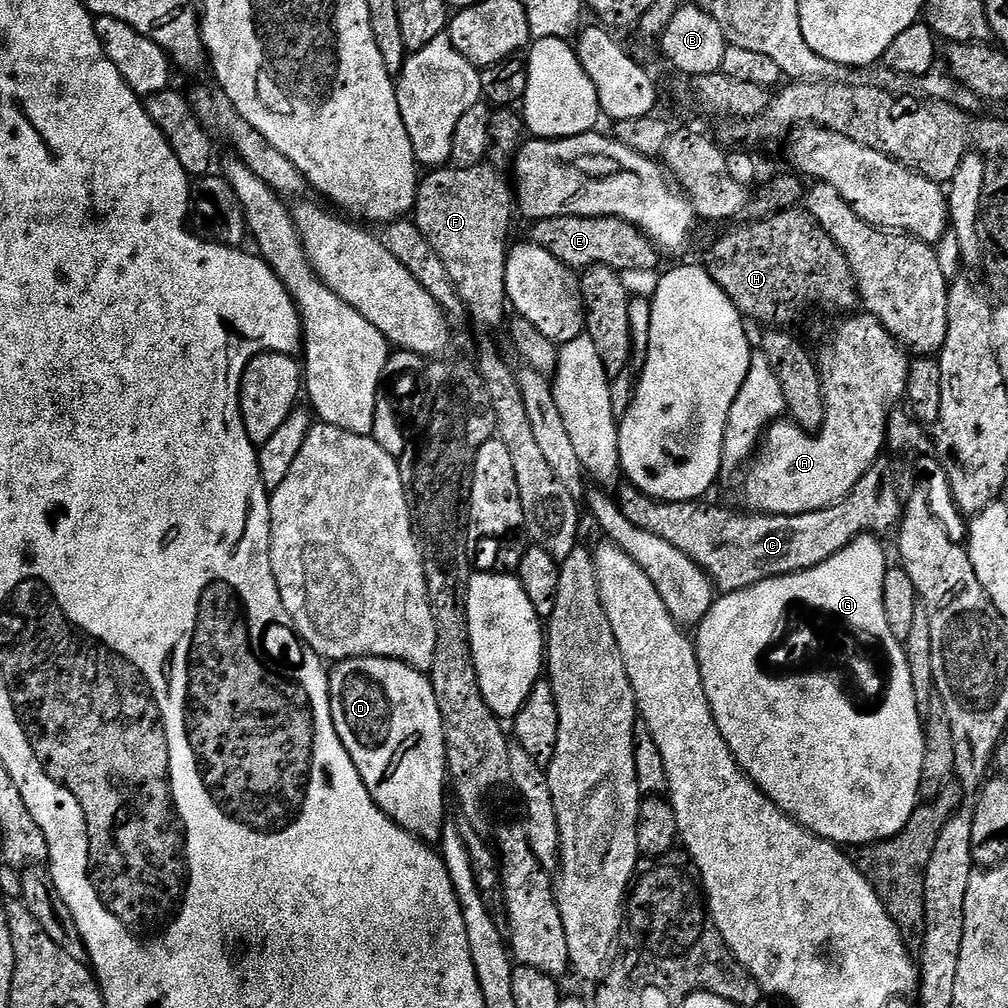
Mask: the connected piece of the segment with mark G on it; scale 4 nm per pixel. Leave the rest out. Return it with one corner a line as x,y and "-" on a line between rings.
876,534
859,536
838,554
834,554
834,558
826,558
826,562
810,570
802,570
789,576
775,576
737,592
723,593
719,598
713,599
712,609
702,618
694,632
702,686
706,690
714,722
744,775
789,818
815,836
831,840
837,846
863,846
875,844
878,840
888,840
898,834
902,826
906,826
906,822
910,822
910,814
914,814
921,799
920,775
924,753
922,709
917,706
914,698
914,686
910,682
910,666
903,643
894,638
886,623
886,610
882,606
882,582
888,573
890,561
880,540
881,537

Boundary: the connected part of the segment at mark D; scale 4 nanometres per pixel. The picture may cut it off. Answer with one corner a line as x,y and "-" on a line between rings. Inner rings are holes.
355,656
353,660
339,661
331,669
328,693
338,738
342,738
342,746
346,746
370,798
374,798
374,802
395,824
413,832
419,840
439,841
446,823
444,780
448,759
442,714
438,710
438,698
434,698
431,679
400,660
385,656

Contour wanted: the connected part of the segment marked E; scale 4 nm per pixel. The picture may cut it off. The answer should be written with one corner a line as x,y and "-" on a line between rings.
559,216
537,220
531,227
531,243
550,250
550,254
554,254
558,262
573,270
583,270
601,264
623,274
630,270
661,267
661,253
652,239
642,229
635,228
630,222
617,216

